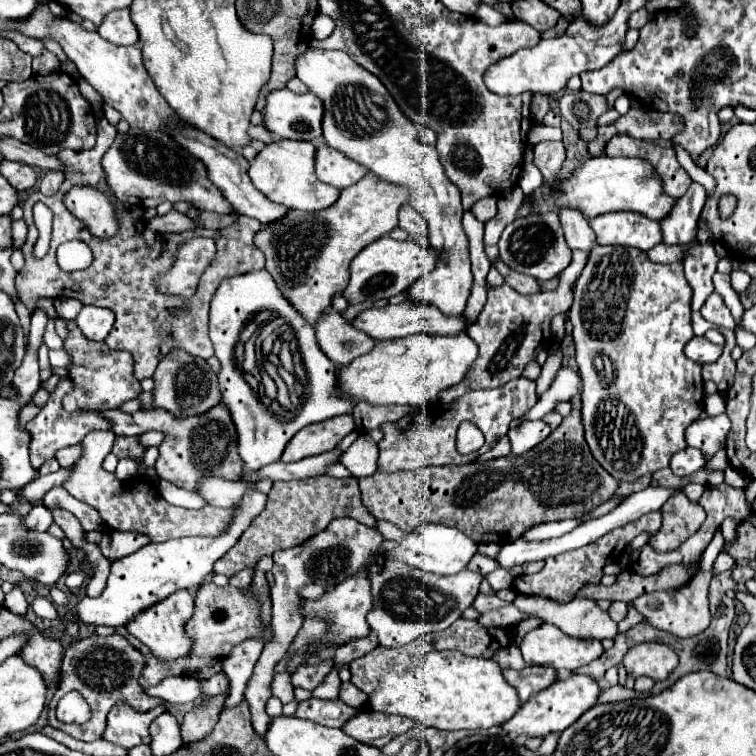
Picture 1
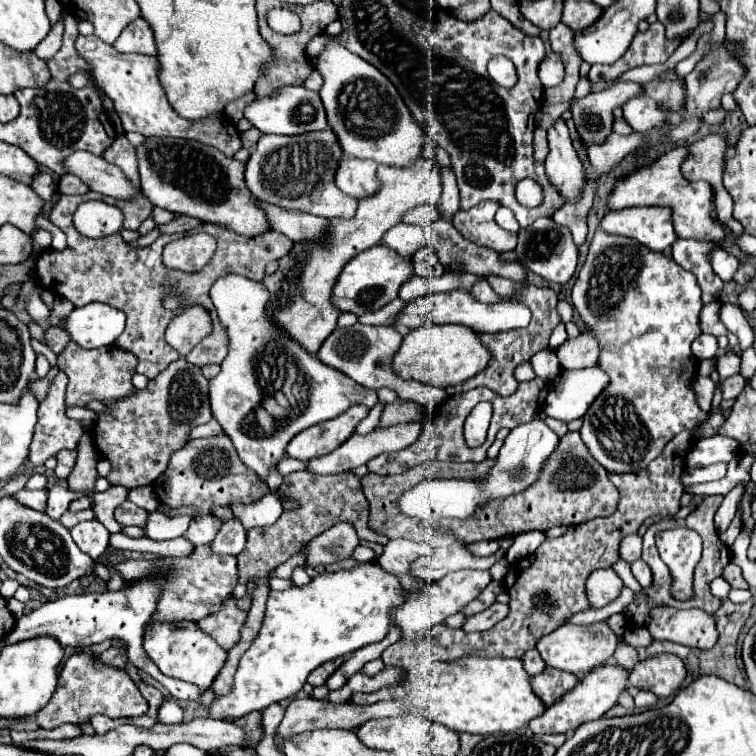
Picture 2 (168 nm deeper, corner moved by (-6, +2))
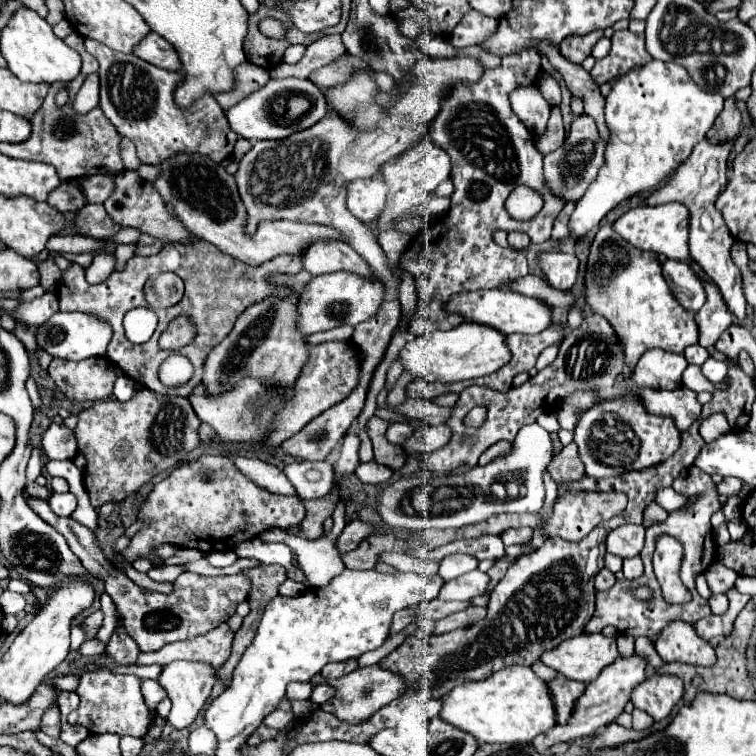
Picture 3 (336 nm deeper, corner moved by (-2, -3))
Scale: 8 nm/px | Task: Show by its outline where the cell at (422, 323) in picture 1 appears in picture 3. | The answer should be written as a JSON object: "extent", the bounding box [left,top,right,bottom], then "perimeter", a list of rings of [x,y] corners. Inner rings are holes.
{"extent":[446,289,552,335],"perimeter":[[[486,289],[486,291],[466,291],[466,295],[454,295],[450,303],[446,303],[446,311],[458,311],[458,315],[466,315],[466,321],[482,323],[488,327],[496,327],[496,331],[502,331],[504,335],[510,333],[540,333],[552,323],[552,313],[546,305],[542,305],[538,299],[502,289]]]}

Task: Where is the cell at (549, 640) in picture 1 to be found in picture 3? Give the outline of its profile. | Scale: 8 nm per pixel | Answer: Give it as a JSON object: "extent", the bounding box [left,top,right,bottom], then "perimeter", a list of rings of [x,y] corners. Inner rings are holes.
{"extent":[540,633,618,683],"perimeter":[[[582,633],[574,639],[562,641],[556,649],[542,653],[540,661],[564,677],[590,683],[618,657],[614,637],[604,637],[602,633]]]}

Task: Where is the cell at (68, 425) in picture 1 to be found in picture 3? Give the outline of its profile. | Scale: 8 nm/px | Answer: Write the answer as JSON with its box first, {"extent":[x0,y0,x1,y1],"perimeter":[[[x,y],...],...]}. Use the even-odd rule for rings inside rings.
{"extent":[40,423,78,459],"perimeter":[[[50,423],[42,435],[40,449],[48,459],[74,459],[78,453],[78,443],[74,433],[64,425]]]}

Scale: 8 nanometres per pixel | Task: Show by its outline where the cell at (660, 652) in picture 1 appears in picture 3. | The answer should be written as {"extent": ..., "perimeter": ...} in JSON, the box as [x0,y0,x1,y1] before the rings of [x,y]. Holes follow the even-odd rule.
{"extent":[632,673,684,721],"perimeter":[[[650,673],[642,683],[638,683],[638,687],[634,687],[632,703],[634,707],[652,715],[654,721],[660,721],[670,715],[682,693],[684,683],[676,675]]]}

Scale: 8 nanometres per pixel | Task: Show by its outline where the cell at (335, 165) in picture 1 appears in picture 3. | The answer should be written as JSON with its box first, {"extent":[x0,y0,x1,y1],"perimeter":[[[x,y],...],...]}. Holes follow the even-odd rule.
{"extent":[346,179,386,223],"perimeter":[[[356,179],[346,185],[348,191],[348,209],[362,223],[374,221],[386,205],[386,183],[376,179]]]}

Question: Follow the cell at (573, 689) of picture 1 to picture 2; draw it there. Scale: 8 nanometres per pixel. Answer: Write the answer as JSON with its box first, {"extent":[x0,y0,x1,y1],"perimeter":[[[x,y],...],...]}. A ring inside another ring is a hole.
{"extent":[530,664,630,736],"perimeter":[[[602,664],[602,666],[594,668],[590,674],[584,676],[584,680],[578,682],[578,686],[570,694],[564,694],[554,706],[546,708],[546,714],[542,714],[542,718],[534,718],[534,722],[530,722],[530,728],[538,736],[542,736],[542,734],[566,734],[568,730],[574,732],[578,726],[602,718],[618,702],[618,696],[626,690],[628,674],[630,674],[630,670],[626,670],[622,666]]]}

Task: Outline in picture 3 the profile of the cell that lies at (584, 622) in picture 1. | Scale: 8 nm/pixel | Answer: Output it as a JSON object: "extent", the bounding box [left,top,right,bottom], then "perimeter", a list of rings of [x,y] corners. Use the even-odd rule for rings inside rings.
{"extent":[596,569,616,591],"perimeter":[[[602,569],[598,575],[596,575],[596,591],[608,591],[614,583],[616,583],[616,577],[614,573],[610,573],[608,569]]]}

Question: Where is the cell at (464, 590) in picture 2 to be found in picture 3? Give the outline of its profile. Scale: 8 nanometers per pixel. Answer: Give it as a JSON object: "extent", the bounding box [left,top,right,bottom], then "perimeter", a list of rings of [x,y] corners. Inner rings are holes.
{"extent":[438,569,490,601],"perimeter":[[[476,569],[472,573],[460,575],[458,579],[446,581],[440,589],[438,599],[442,599],[442,601],[470,601],[478,595],[484,595],[488,589],[488,583],[490,583],[488,573],[482,573]]]}

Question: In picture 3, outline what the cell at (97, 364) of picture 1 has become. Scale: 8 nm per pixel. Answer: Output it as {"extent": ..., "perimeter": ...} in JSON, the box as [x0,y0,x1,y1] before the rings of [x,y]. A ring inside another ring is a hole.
{"extent":[48,357,118,401],"perimeter":[[[106,357],[88,361],[52,359],[48,367],[60,393],[72,401],[100,401],[112,395],[114,381],[118,379],[116,367]]]}

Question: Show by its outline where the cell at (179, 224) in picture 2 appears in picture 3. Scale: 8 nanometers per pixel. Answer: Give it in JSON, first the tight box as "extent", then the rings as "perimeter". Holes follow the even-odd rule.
{"extent":[136,235,164,257],"perimeter":[[[142,235],[136,243],[136,255],[142,255],[142,257],[148,257],[148,255],[154,255],[158,251],[162,251],[164,243],[160,239],[154,239],[152,235]]]}

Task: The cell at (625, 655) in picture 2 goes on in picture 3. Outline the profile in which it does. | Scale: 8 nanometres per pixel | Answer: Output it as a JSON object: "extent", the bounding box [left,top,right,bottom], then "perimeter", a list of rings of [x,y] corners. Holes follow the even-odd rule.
{"extent":[616,635,634,657],"perimeter":[[[618,635],[616,641],[618,641],[618,653],[620,653],[622,657],[634,655],[634,639],[632,639],[630,635]]]}

